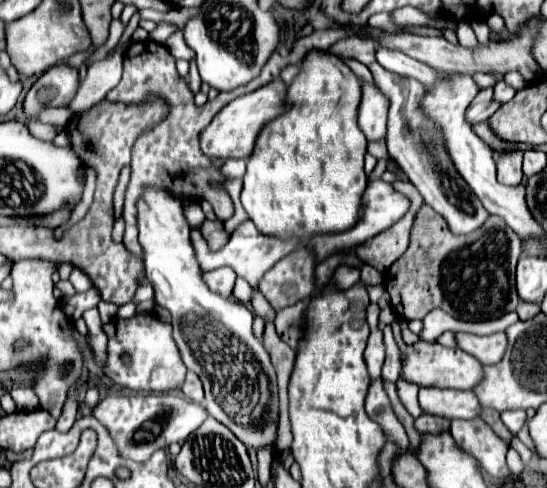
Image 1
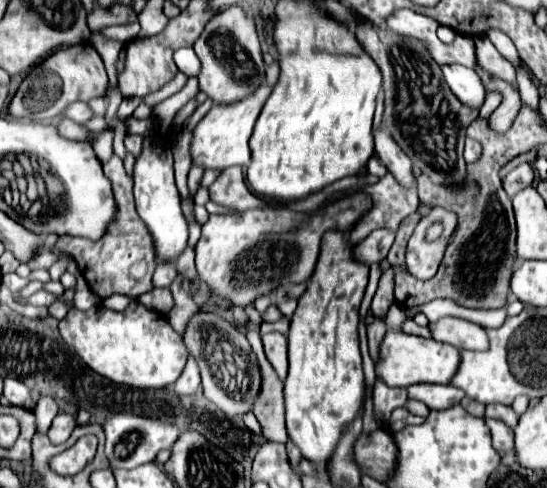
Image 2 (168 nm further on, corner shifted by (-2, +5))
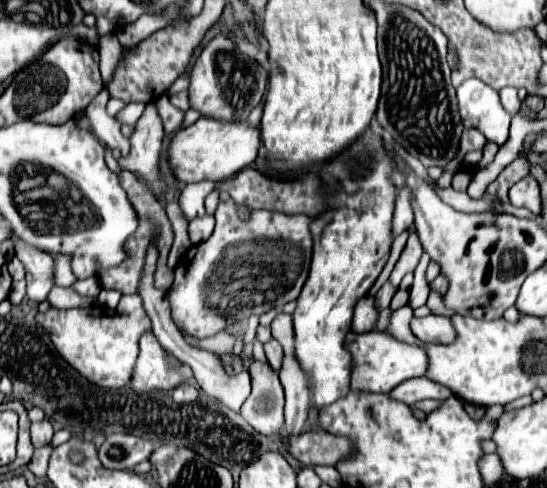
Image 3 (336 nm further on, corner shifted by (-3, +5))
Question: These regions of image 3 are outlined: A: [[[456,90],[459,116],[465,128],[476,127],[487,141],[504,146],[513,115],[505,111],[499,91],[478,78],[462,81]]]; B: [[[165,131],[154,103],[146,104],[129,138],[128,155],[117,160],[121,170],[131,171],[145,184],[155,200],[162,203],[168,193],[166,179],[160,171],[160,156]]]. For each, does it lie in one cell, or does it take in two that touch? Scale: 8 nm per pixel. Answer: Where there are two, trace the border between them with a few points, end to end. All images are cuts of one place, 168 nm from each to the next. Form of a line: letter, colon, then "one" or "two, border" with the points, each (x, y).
A: one
B: one

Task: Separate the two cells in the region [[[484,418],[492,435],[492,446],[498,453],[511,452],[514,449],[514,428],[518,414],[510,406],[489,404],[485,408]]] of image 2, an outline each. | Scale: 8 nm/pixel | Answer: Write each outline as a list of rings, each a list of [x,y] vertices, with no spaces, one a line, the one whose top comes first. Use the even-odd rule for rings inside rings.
[[[489,404],[485,408],[484,418],[494,418],[505,422],[515,428],[518,421],[518,414],[510,406],[503,404]]]
[[[486,418],[486,425],[492,435],[492,446],[498,453],[507,453],[514,449],[514,428],[494,418]]]

